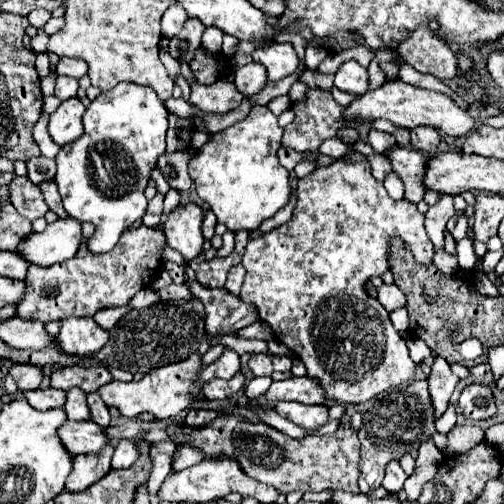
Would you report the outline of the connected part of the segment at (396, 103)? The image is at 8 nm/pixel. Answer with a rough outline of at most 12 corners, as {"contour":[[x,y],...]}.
{"contour":[[387,80],[343,110],[465,136],[475,120],[441,92]]}

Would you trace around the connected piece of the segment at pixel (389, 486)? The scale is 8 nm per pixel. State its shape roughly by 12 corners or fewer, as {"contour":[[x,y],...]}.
{"contour":[[399,460],[387,464],[383,488],[389,492],[403,490],[407,474]]}

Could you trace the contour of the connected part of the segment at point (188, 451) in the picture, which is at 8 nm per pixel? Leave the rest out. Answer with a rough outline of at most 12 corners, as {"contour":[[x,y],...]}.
{"contour":[[178,446],[171,471],[180,472],[204,459],[192,446]]}

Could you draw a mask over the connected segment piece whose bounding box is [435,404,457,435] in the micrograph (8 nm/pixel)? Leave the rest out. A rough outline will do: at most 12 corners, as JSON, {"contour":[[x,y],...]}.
{"contour":[[449,404],[435,421],[436,430],[446,435],[455,426],[455,408]]}

